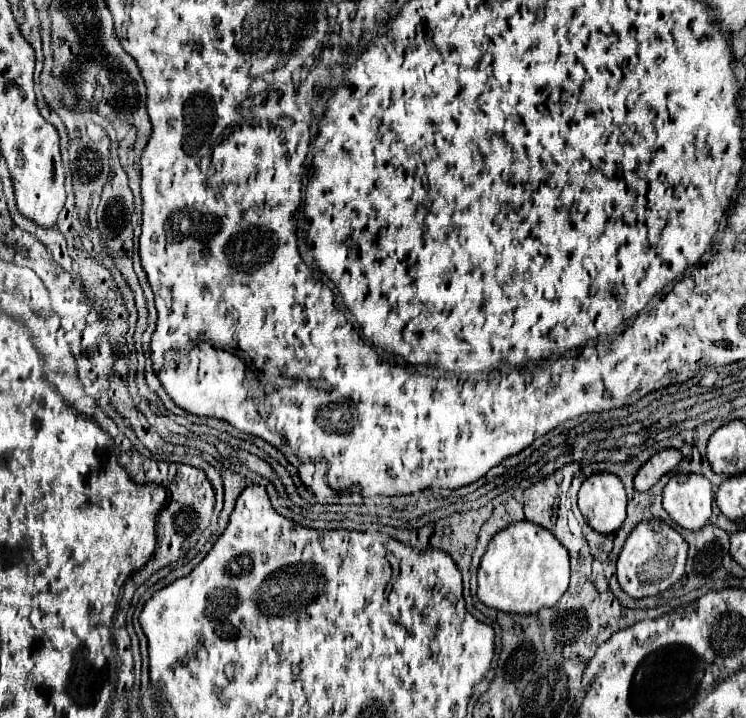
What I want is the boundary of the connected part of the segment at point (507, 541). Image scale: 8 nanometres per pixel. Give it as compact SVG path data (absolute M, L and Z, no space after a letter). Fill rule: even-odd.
M521 520L493 536L485 556L481 558L477 578L477 596L485 606L513 614L539 612L541 608L555 606L569 586L567 548L561 546L551 530Z

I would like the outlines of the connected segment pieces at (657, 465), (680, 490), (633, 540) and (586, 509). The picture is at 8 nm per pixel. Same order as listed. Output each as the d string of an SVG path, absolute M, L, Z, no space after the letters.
M665 448L657 454L653 454L635 474L633 486L637 492L647 492L663 474L671 472L681 462L681 450L677 448Z
M673 474L663 488L663 508L687 530L703 528L711 518L713 486L703 474Z
M643 520L641 524L635 526L617 558L619 586L631 598L657 596L659 592L671 588L683 576L685 560L687 560L687 544L675 528L671 528L663 520Z
M609 472L589 476L579 488L579 510L599 534L613 534L625 520L623 482Z

